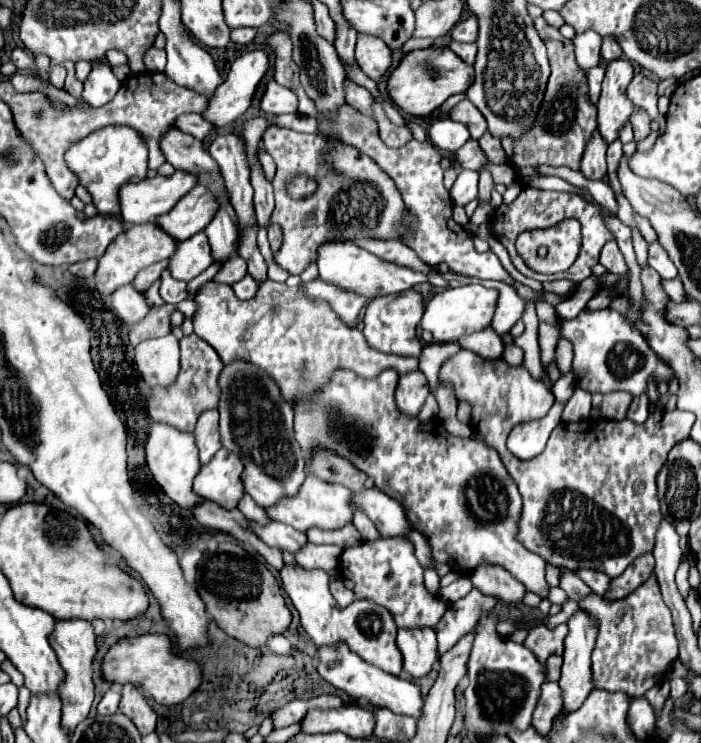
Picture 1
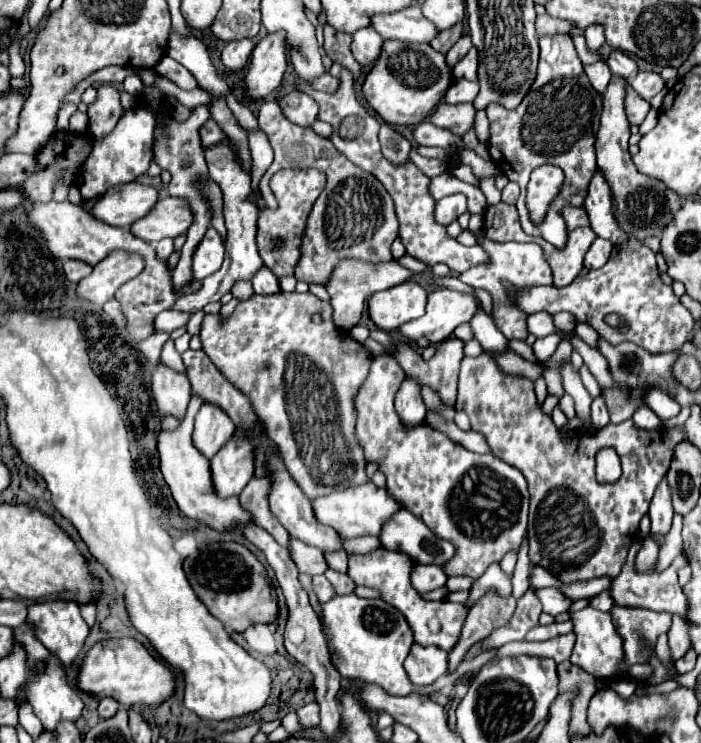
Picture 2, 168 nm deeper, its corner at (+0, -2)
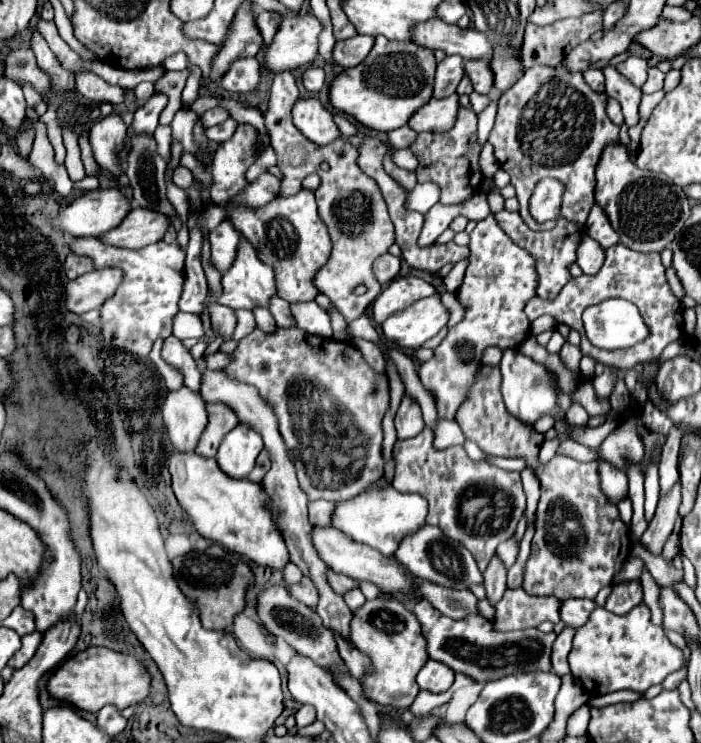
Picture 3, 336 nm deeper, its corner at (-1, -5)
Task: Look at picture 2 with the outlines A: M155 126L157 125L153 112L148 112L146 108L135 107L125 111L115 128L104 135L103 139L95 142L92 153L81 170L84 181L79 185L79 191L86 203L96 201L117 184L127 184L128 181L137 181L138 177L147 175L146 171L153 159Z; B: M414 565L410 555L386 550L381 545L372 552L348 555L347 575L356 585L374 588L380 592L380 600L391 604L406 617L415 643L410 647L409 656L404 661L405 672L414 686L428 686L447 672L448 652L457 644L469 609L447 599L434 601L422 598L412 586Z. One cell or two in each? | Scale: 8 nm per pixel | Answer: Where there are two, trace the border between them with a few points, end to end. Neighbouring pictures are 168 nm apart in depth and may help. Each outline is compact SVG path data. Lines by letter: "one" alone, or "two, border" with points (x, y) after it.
A: one
B: two, border (415, 643), (420, 643), (423, 646), (433, 644), (447, 652)

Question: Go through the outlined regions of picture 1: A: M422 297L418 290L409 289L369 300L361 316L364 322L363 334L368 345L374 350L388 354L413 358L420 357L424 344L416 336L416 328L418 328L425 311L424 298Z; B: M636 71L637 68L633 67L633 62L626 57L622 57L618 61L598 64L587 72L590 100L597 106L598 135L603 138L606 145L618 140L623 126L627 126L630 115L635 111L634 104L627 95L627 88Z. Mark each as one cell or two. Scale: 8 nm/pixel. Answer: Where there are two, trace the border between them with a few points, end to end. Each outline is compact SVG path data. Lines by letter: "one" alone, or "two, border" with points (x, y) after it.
A: one
B: two, border (606, 63), (603, 80), (600, 85), (600, 95), (596, 104)

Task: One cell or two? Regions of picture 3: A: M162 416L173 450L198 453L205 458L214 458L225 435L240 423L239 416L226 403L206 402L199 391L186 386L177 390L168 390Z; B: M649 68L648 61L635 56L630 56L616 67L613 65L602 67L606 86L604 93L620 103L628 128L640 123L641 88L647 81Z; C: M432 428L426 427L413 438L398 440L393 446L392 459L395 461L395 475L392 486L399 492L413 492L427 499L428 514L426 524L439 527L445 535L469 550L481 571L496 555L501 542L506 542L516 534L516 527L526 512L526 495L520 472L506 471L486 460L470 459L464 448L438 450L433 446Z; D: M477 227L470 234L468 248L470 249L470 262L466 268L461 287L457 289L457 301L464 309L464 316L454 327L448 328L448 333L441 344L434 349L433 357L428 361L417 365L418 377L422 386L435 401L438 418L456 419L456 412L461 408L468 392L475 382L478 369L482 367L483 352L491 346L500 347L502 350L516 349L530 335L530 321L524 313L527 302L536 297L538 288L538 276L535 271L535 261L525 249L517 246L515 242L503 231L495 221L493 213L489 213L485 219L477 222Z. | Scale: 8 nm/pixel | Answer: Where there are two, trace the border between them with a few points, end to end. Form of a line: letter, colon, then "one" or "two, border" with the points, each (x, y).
A: two, border (206, 402), (207, 424), (199, 435), (194, 452)
B: two, border (615, 68), (627, 78), (640, 88)
C: one
D: one

